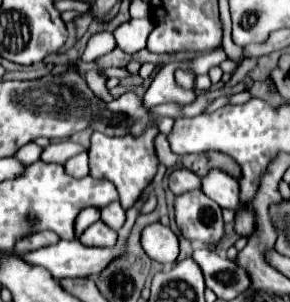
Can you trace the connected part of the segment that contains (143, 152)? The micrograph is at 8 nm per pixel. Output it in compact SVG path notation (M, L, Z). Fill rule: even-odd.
M148 127L140 137L135 137L128 133L124 137L107 137L103 133L93 133L91 137L91 147L89 147L89 169L91 177L103 177L109 179L119 197L123 197L121 207L129 209L133 207L139 197L143 195L145 187L153 181L157 173L157 155L153 149L153 139L159 133L157 127Z

